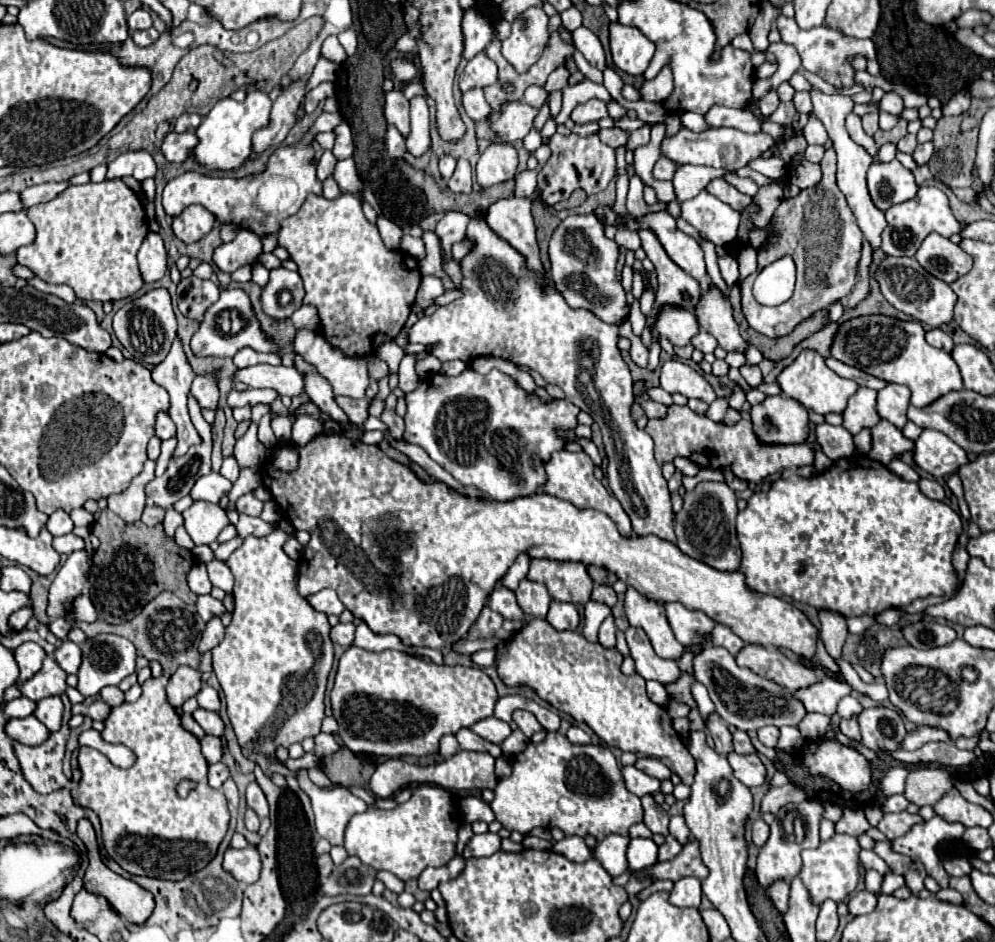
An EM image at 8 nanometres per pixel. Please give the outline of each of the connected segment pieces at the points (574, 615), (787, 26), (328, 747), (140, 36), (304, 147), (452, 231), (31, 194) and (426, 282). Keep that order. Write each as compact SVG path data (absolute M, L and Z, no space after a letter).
M553 601L551 609L547 613L547 621L557 629L557 631L575 631L581 623L581 615L573 603L561 603Z
M779 15L777 27L781 33L781 41L791 43L803 61L803 67L811 73L817 73L821 79L837 85L837 87L851 87L853 85L853 67L847 63L847 57L851 55L863 55L867 59L875 57L875 45L871 39L853 39L837 33L835 29L829 29L825 25L813 27L813 29L799 29L795 19L789 19L785 15Z
M320 732L314 738L314 742L317 745L317 757L319 759L329 756L340 749L339 744L331 734Z
M151 27L149 31L133 31L131 37L133 37L133 41L135 41L139 47L147 47L147 45L151 45L151 43L159 37L159 31L157 31L155 27Z
M321 113L311 131L307 133L305 141L299 147L279 147L267 163L267 169L253 177L243 179L219 179L209 177L201 173L183 173L175 179L171 179L163 189L163 209L169 217L181 215L181 211L187 205L199 203L205 209L209 209L219 223L231 221L235 225L241 225L245 229L255 231L257 235L275 233L279 231L279 223L297 213L303 205L305 197L315 193L321 195L321 181L315 177L315 161L311 151L311 141L321 131L333 131L343 117L339 113Z
M449 211L449 213L445 213L445 217L435 227L435 233L441 239L441 245L445 249L445 261L443 263L447 263L451 259L453 241L461 241L465 237L465 229L467 229L469 221L471 221L469 215L459 213L459 211Z
M41 183L41 185L33 185L33 187L27 187L25 191L21 191L21 203L23 203L23 209L27 207L33 207L37 203L45 203L45 201L51 201L53 197L57 197L61 191L67 189L67 183Z
M423 279L421 287L417 291L417 301L413 305L413 311L419 315L425 307L429 307L433 303L435 297L439 297L443 293L445 293L445 289L443 289L443 285L441 285L439 279Z

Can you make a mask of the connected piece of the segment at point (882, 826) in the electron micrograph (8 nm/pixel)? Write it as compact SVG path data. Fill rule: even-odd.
M901 811L901 813L885 813L883 819L879 821L877 829L887 839L897 839L897 837L905 835L917 823L925 823L925 819L921 815L911 815L907 811Z

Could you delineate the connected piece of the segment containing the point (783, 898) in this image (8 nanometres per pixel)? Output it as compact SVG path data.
M777 881L769 887L769 899L773 901L773 905L777 907L777 911L781 915L785 915L785 911L789 909L789 883L787 881Z

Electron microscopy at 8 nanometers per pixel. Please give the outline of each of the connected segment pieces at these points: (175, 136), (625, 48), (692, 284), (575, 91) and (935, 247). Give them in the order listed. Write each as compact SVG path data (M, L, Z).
M171 131L163 145L161 145L161 153L165 155L165 159L169 163L183 163L189 157L189 151L197 145L197 137L195 133L187 131L187 133L175 133Z
M619 21L609 25L609 45L617 69L629 75L643 75L655 53L653 43L649 43L637 27L621 25Z
M639 231L643 249L647 253L647 259L653 261L655 271L657 271L657 301L653 307L653 313L647 317L647 327L653 325L657 309L661 305L679 305L685 309L695 309L699 303L699 283L693 279L689 273L685 273L679 265L675 265L657 237L651 231Z
M583 79L583 81L577 81L577 83L567 83L565 89L563 89L563 109L561 113L555 117L555 121L561 125L569 119L573 107L577 107L579 103L585 103L589 99L601 99L601 101L609 101L611 95L605 91L603 85L597 85L589 79Z
M929 233L923 239L921 247L915 253L915 259L921 267L925 267L925 271L945 283L953 283L957 277L965 275L973 265L971 257L961 251L959 245L937 233Z

